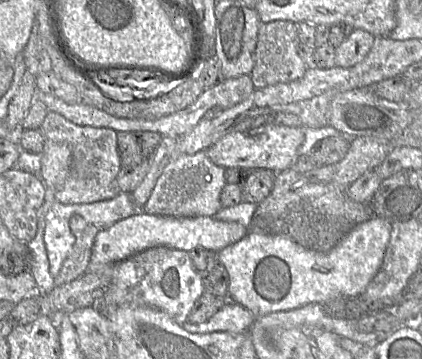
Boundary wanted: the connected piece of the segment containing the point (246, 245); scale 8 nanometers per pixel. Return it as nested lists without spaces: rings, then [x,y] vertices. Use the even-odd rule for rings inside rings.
[[[371,217],[357,225],[327,252],[312,251],[281,235],[249,231],[239,242],[217,253],[229,274],[229,299],[258,317],[308,304],[325,304],[336,298],[360,296],[383,263],[390,234],[391,222]]]

